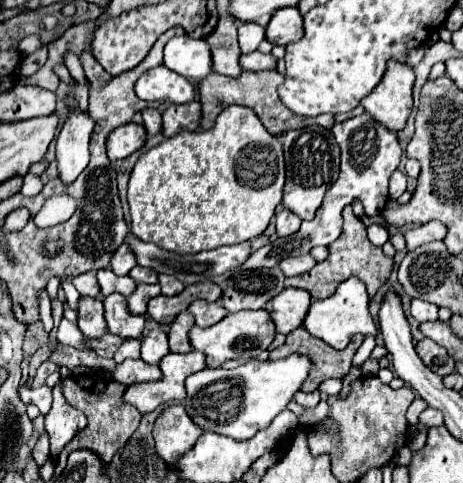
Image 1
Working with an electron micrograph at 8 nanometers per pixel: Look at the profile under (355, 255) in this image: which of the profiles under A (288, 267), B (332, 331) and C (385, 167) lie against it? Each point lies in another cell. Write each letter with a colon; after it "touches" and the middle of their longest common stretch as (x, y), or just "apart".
A: touches (301, 273)
B: touches (344, 281)
C: touches (342, 224)

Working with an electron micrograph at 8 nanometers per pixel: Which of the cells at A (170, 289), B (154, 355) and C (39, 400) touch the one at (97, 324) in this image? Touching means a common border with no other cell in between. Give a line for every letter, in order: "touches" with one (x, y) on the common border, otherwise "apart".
A: apart
B: apart
C: apart

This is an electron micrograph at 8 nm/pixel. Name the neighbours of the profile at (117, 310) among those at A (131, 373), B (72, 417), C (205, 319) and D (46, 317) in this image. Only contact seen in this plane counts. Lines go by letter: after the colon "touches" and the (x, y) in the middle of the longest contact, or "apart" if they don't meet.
A: apart
B: apart
C: apart
D: apart

